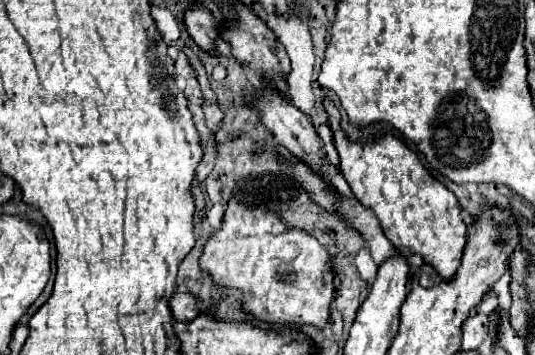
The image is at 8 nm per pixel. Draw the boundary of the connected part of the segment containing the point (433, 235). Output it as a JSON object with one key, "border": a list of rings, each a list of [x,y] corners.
{"border":[[[331,100],[323,104],[329,114],[341,172],[355,198],[375,212],[383,224],[383,232],[399,252],[421,256],[441,278],[451,280],[461,266],[461,256],[467,246],[467,224],[461,218],[461,206],[455,194],[431,178],[419,156],[393,134],[383,134],[365,146],[351,144],[339,126],[339,110]]]}

